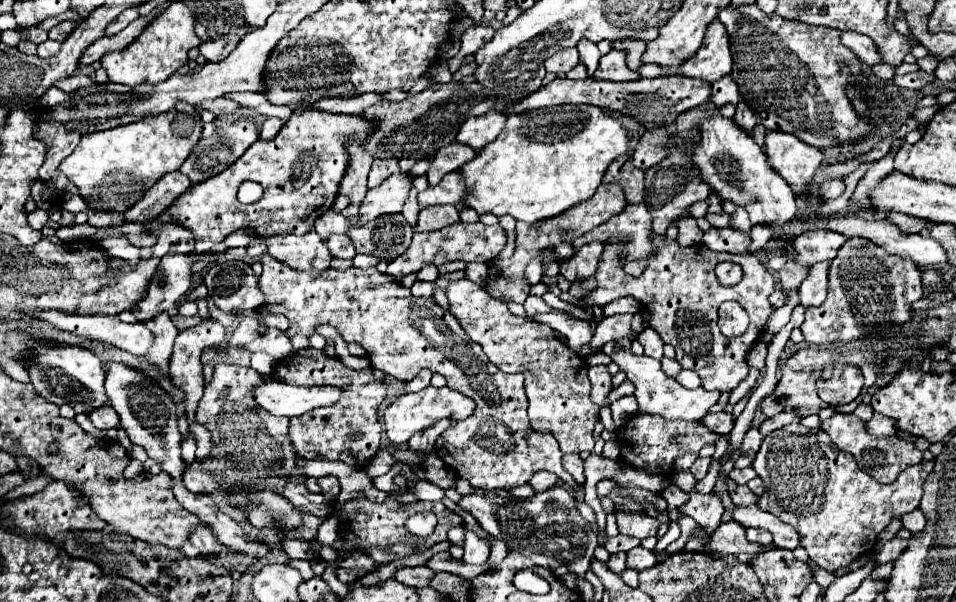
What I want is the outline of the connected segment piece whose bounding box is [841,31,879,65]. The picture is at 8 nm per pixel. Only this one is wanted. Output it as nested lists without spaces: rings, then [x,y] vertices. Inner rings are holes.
[[[845,31],[841,35],[843,45],[849,47],[851,51],[855,51],[867,65],[875,65],[879,63],[879,53],[875,51],[875,43],[871,43],[871,39],[867,39],[865,35],[853,33],[853,31]]]

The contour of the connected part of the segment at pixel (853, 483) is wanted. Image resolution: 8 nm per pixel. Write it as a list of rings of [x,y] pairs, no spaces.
[[[797,423],[767,435],[751,463],[765,485],[765,493],[757,501],[759,507],[795,527],[801,537],[801,547],[809,553],[811,561],[827,571],[835,571],[871,553],[877,535],[893,517],[915,511],[933,465],[933,459],[921,461],[903,471],[895,483],[883,485],[861,471],[853,455],[833,445],[817,443],[817,433]]]

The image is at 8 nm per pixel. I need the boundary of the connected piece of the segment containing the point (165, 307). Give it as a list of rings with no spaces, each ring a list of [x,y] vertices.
[[[165,255],[157,267],[147,295],[131,311],[139,323],[147,323],[159,313],[177,313],[177,301],[191,289],[191,265],[213,255]]]

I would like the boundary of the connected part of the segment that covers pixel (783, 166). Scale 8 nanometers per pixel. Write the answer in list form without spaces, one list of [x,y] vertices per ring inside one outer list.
[[[767,131],[765,153],[769,155],[771,167],[775,167],[795,193],[813,181],[823,163],[821,149],[811,147],[799,137],[783,131]]]

